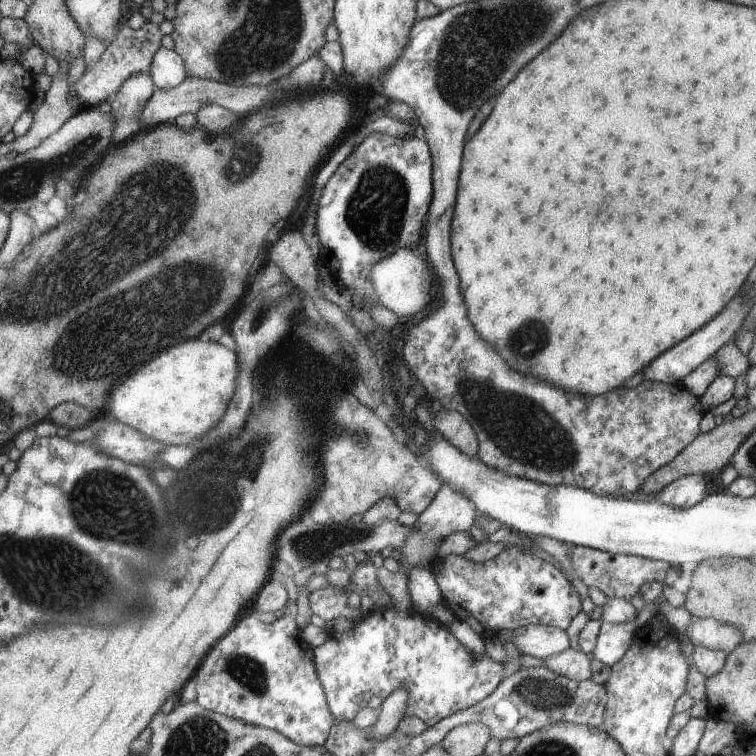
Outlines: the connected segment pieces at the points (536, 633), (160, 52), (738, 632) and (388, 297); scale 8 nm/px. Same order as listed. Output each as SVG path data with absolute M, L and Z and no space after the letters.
M530 625L514 629L513 643L522 655L541 661L570 648L570 638L564 629L546 625Z
M163 46L158 49L149 70L155 88L171 89L178 86L189 76L184 63L182 57L176 51L166 49Z
M692 617L685 633L695 647L723 650L726 654L744 642L741 628L718 622L713 618Z
M400 249L383 258L373 266L369 279L373 282L377 302L399 317L418 314L432 300L432 274L428 270L428 264L414 256L410 249Z

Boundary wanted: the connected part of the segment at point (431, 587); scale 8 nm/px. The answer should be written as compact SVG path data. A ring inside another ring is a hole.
M412 569L408 572L407 580L407 587L416 612L430 616L431 609L443 606L441 590L430 569Z

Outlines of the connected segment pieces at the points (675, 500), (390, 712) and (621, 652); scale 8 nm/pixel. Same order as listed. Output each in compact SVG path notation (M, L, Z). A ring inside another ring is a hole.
M686 475L672 481L651 498L669 507L689 509L706 498L706 482L694 475Z
M401 688L383 699L379 721L369 731L369 739L381 741L397 728L398 722L405 716L408 697L409 692Z
M634 621L624 624L603 623L595 649L588 654L590 660L596 657L608 666L616 664L631 649L636 630Z

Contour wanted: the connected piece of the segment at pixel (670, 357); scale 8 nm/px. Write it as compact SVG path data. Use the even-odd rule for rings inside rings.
M738 294L708 325L704 325L696 333L692 333L684 341L680 341L677 345L674 345L672 349L666 350L656 360L650 361L642 369L644 378L647 381L656 381L669 385L680 384L685 376L688 376L690 372L696 369L697 366L700 366L704 361L712 358L721 346L724 346L724 344L732 340L733 334L740 328L753 302L751 299L746 299L742 294Z

